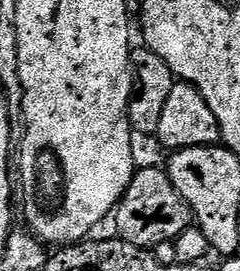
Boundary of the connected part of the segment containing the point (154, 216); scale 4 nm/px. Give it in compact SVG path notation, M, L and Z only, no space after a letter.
M147 166L136 169L133 180L125 192L125 196L119 201L119 205L113 214L113 223L119 231L118 237L122 241L154 248L166 241L174 242L177 238L193 226L193 215L187 207L186 200L177 192L173 180L168 176L166 169L155 166Z

